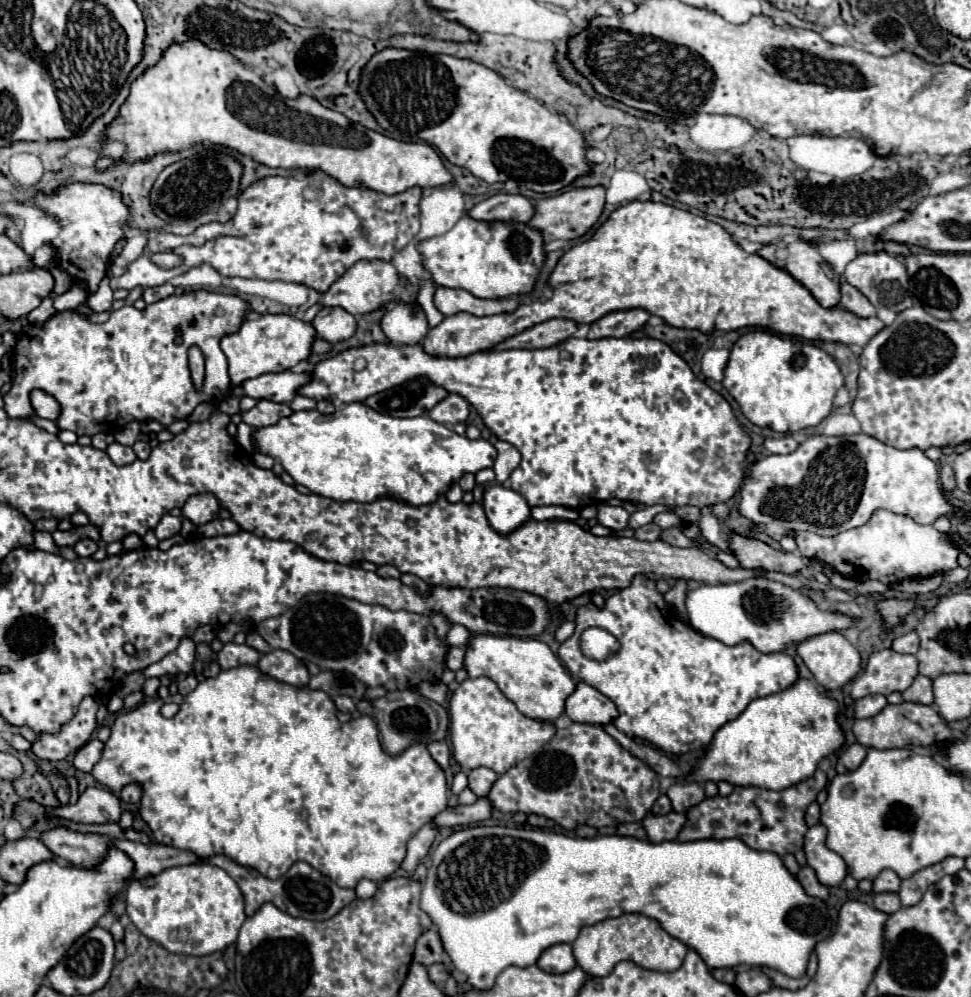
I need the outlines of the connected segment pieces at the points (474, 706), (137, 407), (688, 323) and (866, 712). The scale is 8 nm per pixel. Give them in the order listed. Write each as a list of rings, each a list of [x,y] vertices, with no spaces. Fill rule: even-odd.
[[[489,678],[463,680],[451,696],[449,716],[451,716],[449,734],[453,744],[453,756],[457,764],[467,772],[485,766],[501,776],[527,756],[533,756],[555,734],[553,724],[537,722],[523,716],[515,708],[515,704],[507,700],[503,692],[497,688],[497,684]]]
[[[193,290],[181,296],[173,294],[165,300],[149,304],[145,310],[123,306],[121,310],[113,310],[105,324],[93,324],[89,318],[77,312],[55,314],[45,324],[31,326],[19,334],[13,364],[15,378],[11,390],[3,396],[3,408],[9,418],[31,418],[35,414],[31,406],[31,392],[43,390],[61,404],[59,418],[55,420],[57,428],[73,430],[79,436],[117,432],[133,420],[157,420],[163,426],[169,426],[175,420],[187,418],[199,402],[219,404],[229,394],[231,380],[227,374],[227,358],[219,348],[219,340],[227,332],[235,332],[239,328],[245,310],[247,304],[237,300],[237,296]],[[191,346],[197,346],[205,358],[205,384],[201,392],[195,392],[189,376],[187,352]]]
[[[629,202],[619,206],[611,216],[595,230],[595,234],[569,248],[557,262],[555,270],[549,276],[549,286],[553,288],[553,296],[543,302],[521,304],[511,314],[495,314],[495,316],[473,316],[459,312],[455,316],[447,316],[439,326],[431,328],[423,338],[425,352],[433,356],[469,356],[473,352],[483,352],[509,336],[523,332],[539,322],[551,318],[567,318],[577,324],[593,324],[609,312],[617,310],[633,310],[641,308],[653,316],[663,318],[673,328],[689,328],[699,330],[703,334],[713,334],[719,326],[719,332],[731,332],[739,328],[767,328],[785,336],[799,336],[807,340],[829,340],[841,342],[847,346],[865,346],[877,332],[885,326],[879,318],[859,318],[845,308],[823,308],[803,284],[793,280],[785,270],[775,268],[767,260],[757,254],[747,254],[733,236],[719,224],[709,222],[707,218],[695,216],[687,210],[679,210],[661,202]]]
[[[881,694],[865,696],[861,700],[855,700],[855,718],[871,718],[879,714],[887,706],[887,698]]]

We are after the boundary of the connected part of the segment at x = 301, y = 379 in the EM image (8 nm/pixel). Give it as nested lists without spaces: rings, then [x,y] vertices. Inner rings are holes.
[[[291,370],[277,374],[263,374],[259,378],[247,380],[239,386],[233,386],[235,396],[251,396],[255,400],[273,400],[273,402],[291,402],[297,394],[297,388],[309,380],[309,374],[295,374]]]

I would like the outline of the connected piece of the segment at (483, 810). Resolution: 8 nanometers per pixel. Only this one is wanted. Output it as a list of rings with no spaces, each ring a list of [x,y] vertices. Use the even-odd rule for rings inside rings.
[[[479,798],[471,806],[459,804],[457,808],[443,810],[439,816],[435,816],[435,824],[439,828],[443,828],[443,826],[469,826],[469,824],[477,824],[477,822],[491,818],[491,812],[493,812],[491,800]]]

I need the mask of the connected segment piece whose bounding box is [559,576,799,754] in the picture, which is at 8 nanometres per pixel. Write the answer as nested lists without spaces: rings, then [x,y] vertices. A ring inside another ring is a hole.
[[[635,576],[631,588],[619,590],[613,594],[603,610],[597,610],[593,604],[581,606],[577,610],[577,628],[575,634],[565,640],[559,648],[559,658],[565,662],[567,670],[573,678],[587,682],[595,686],[599,692],[603,692],[607,698],[611,698],[619,710],[619,718],[615,720],[615,726],[623,730],[631,738],[643,738],[655,748],[671,754],[687,754],[693,750],[707,748],[717,734],[717,730],[735,720],[755,698],[763,698],[775,692],[781,692],[797,682],[797,666],[791,656],[783,652],[775,654],[763,654],[755,650],[751,644],[737,644],[737,646],[725,646],[719,640],[707,638],[681,622],[679,614],[663,600],[663,596],[657,592],[655,582],[647,580],[645,576]],[[587,628],[603,628],[609,634],[613,634],[621,648],[619,652],[607,656],[607,660],[593,660],[587,658],[581,652],[581,634]]]

